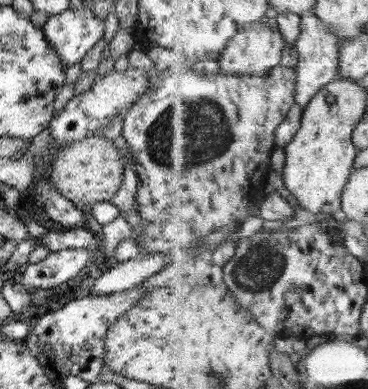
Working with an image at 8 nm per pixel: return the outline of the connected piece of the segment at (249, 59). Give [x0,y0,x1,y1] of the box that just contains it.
[216,21,286,75]

